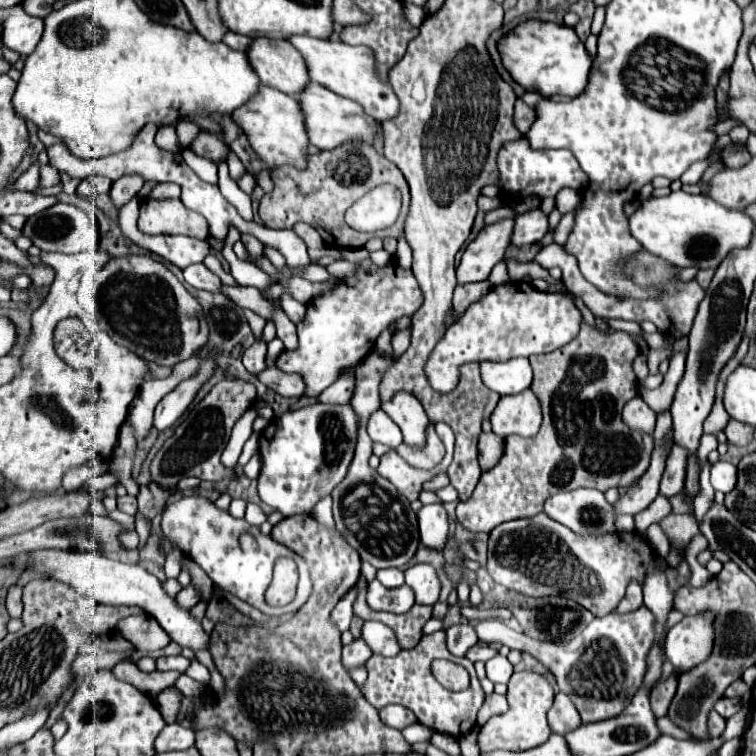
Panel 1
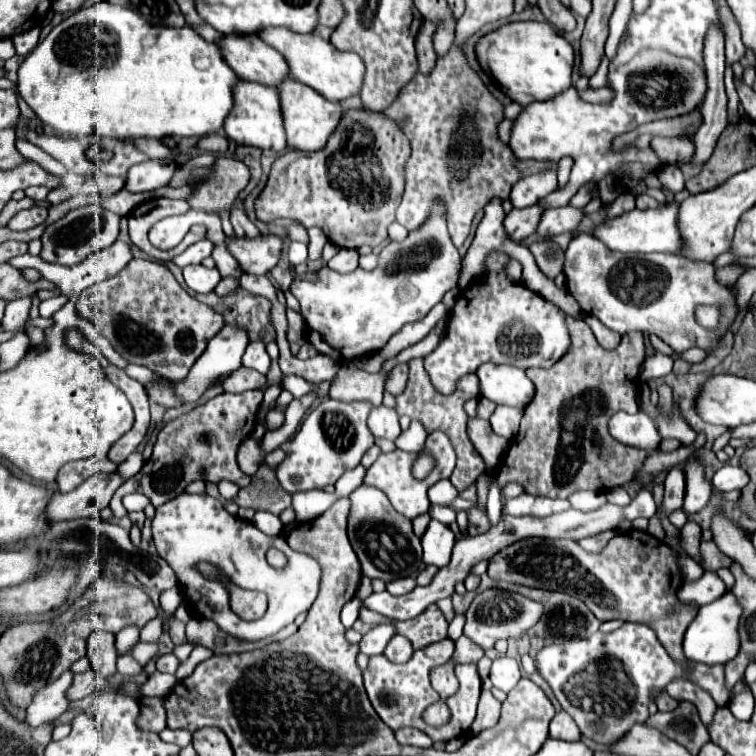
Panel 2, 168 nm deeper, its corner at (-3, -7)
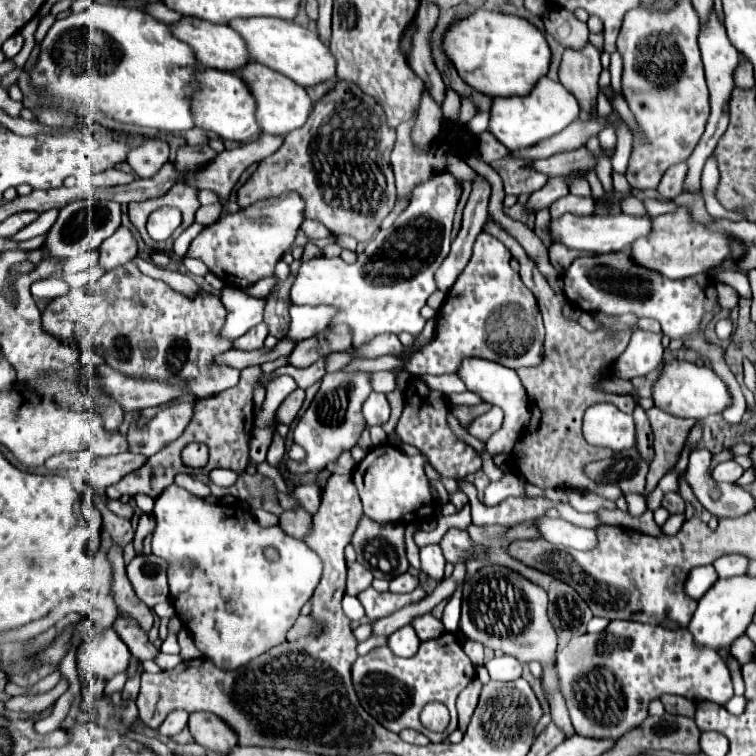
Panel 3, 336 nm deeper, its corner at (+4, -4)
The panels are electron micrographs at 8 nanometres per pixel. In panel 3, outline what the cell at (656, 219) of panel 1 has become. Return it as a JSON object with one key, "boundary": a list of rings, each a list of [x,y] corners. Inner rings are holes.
{"boundary":[[[565,214],[559,220],[553,220],[549,226],[551,238],[563,242],[567,248],[591,252],[591,254],[607,254],[607,252],[627,252],[631,244],[647,236],[651,232],[651,218],[649,216],[629,216],[629,214],[605,214],[605,216],[573,216]]]}

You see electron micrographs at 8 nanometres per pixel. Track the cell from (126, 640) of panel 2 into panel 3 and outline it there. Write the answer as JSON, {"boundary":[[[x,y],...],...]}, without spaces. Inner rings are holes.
{"boundary":[[[113,628],[105,630],[97,638],[87,640],[77,654],[81,682],[87,684],[91,680],[91,674],[105,680],[113,678],[117,672],[127,668],[129,656],[131,652],[127,644],[119,638],[119,634],[115,634]]]}

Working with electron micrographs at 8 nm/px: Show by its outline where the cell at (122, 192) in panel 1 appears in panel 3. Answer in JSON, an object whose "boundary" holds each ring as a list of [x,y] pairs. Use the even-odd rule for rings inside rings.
{"boundary":[[[147,138],[143,146],[127,154],[127,164],[139,178],[153,178],[165,162],[169,162],[169,146],[155,138]]]}

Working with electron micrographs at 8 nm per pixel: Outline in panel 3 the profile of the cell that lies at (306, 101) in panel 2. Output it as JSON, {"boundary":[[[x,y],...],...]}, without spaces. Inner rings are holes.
{"boundary":[[[251,62],[241,70],[241,78],[249,84],[249,88],[253,90],[255,98],[257,98],[257,120],[259,126],[273,136],[287,136],[291,130],[301,128],[307,118],[311,116],[313,110],[313,102],[309,98],[309,94],[305,92],[303,86],[295,84],[291,78],[259,64],[259,62]]]}

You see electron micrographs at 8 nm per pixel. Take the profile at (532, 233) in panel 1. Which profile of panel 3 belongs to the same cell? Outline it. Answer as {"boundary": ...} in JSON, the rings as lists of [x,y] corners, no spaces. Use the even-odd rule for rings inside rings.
{"boundary":[[[567,194],[549,208],[549,214],[551,214],[551,220],[559,220],[567,212],[575,216],[589,216],[593,214],[593,208],[595,208],[593,198],[579,198],[579,196]]]}

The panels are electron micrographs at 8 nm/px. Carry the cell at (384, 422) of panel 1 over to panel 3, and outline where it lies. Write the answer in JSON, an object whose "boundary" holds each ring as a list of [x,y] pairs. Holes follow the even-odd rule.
{"boundary":[[[371,392],[371,396],[363,404],[363,416],[367,426],[383,426],[389,420],[389,402],[385,394]]]}

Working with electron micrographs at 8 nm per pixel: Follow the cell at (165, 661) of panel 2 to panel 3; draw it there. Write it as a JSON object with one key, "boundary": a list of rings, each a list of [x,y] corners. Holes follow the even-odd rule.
{"boundary":[[[115,620],[113,624],[115,632],[121,636],[121,640],[129,646],[131,654],[137,656],[141,662],[145,660],[155,660],[155,656],[159,654],[159,648],[155,648],[153,644],[149,644],[147,634],[133,622],[133,620]]]}

